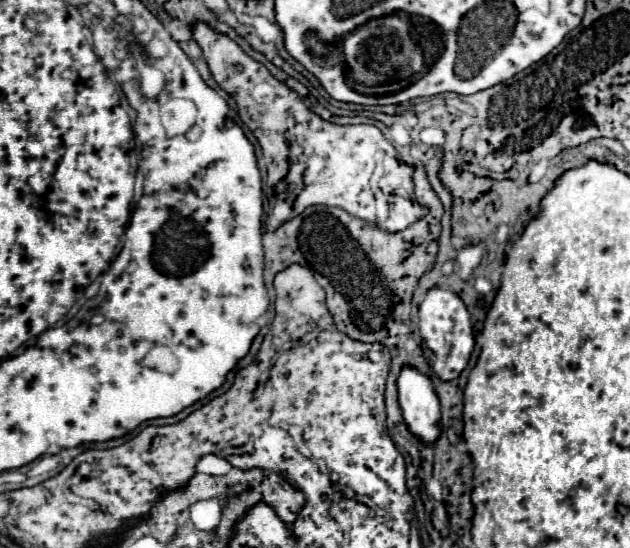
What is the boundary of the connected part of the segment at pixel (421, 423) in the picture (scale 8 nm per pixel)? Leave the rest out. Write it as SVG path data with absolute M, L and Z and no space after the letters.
M404 367L398 377L398 399L408 431L424 445L434 445L440 437L440 401L432 381L412 367Z

